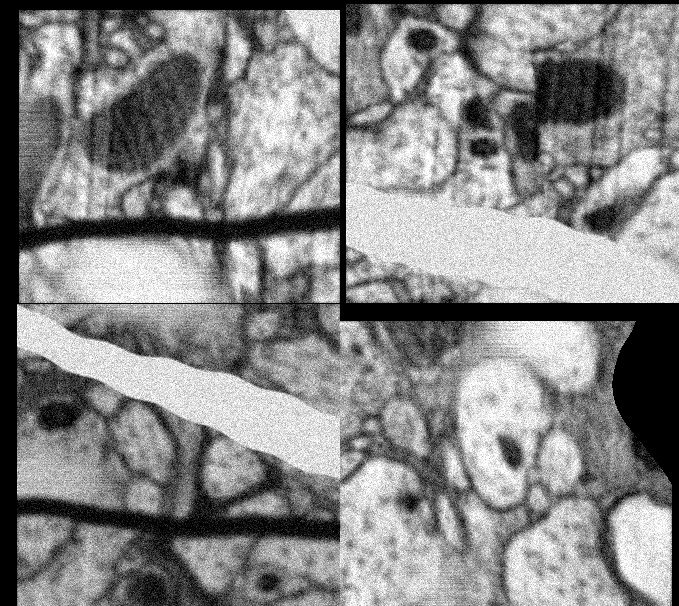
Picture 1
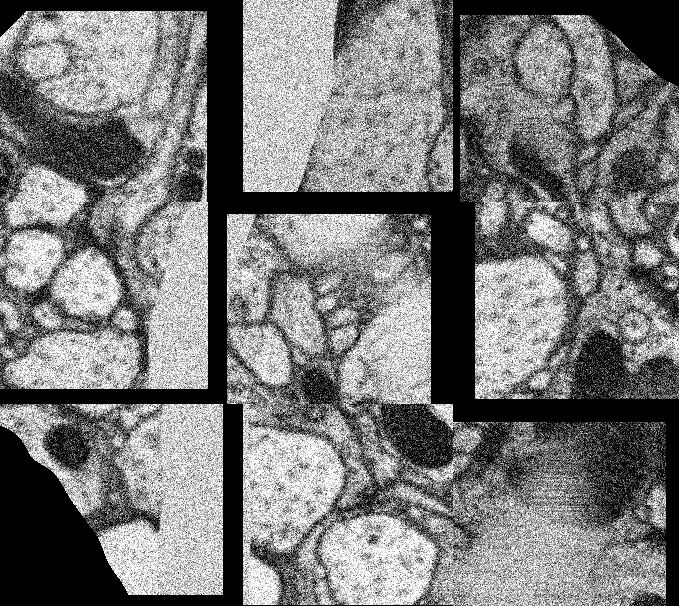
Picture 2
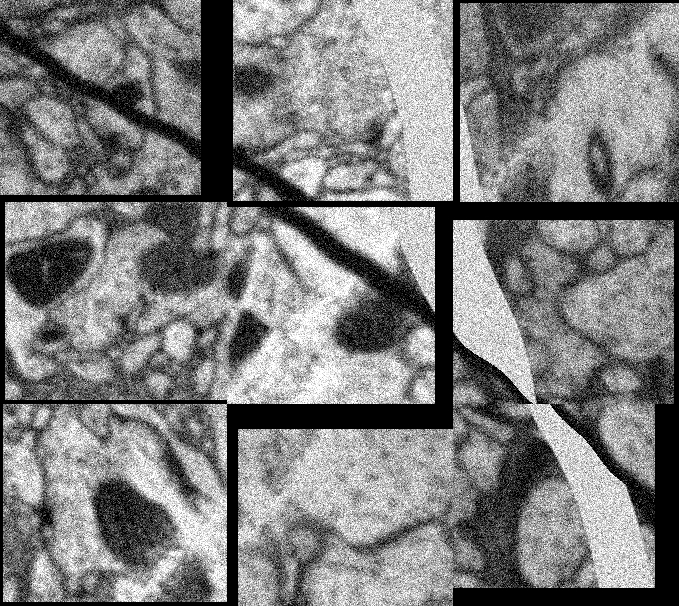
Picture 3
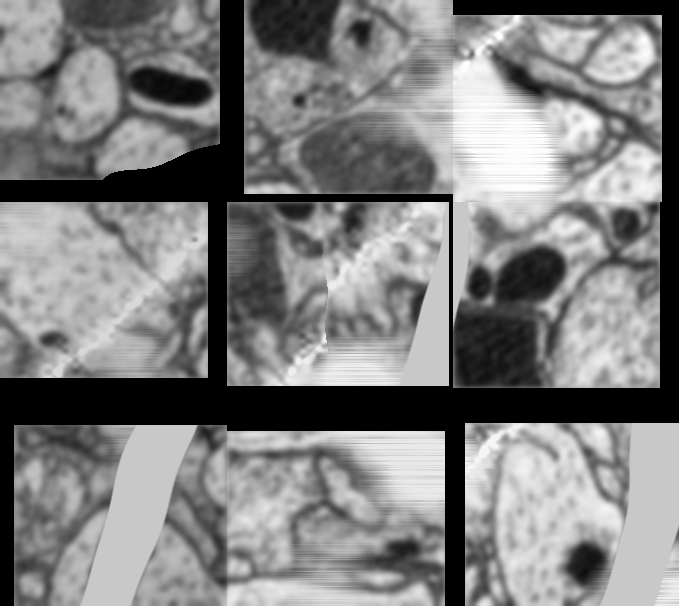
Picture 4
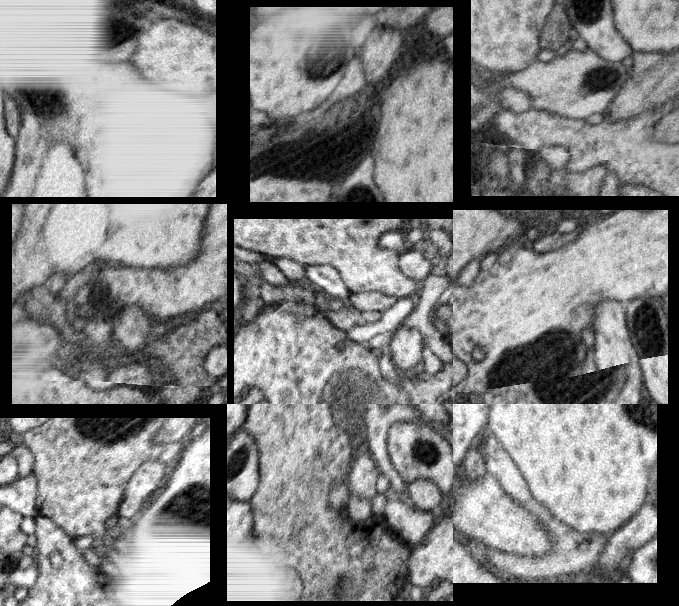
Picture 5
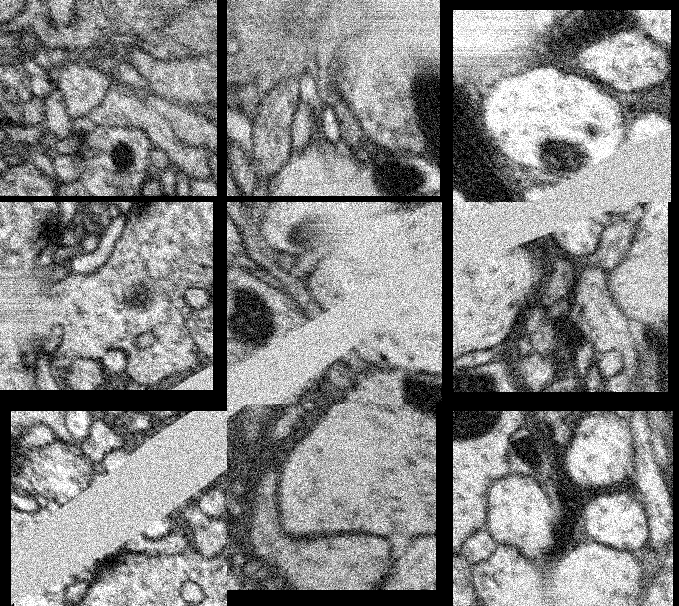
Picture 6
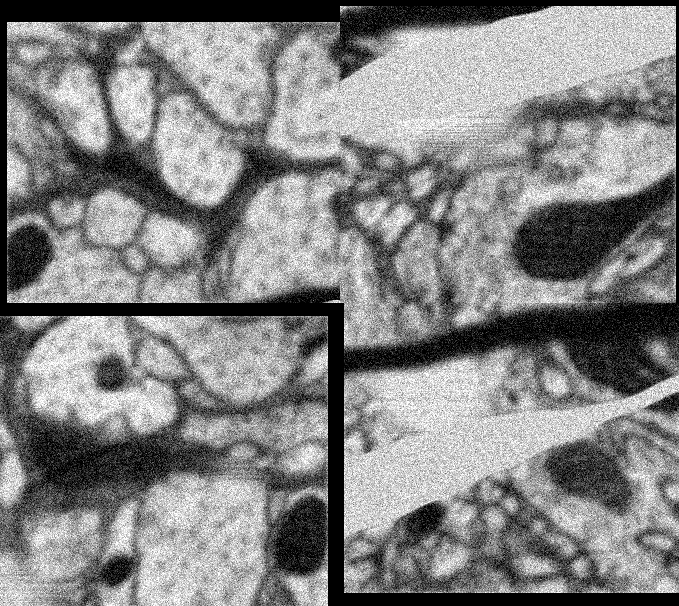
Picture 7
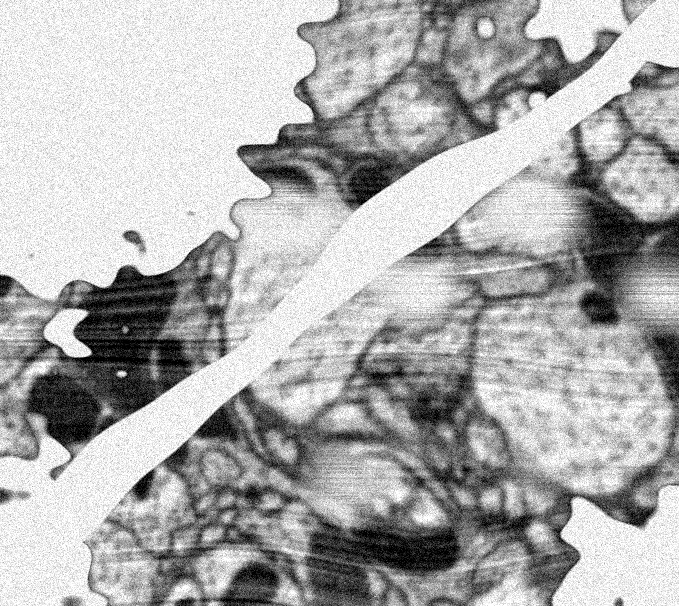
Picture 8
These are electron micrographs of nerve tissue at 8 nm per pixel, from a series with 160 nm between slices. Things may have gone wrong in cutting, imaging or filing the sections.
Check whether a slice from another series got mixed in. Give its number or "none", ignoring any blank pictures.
none

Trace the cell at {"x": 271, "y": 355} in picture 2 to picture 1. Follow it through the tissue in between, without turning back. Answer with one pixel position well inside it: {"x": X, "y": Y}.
{"x": 140, "y": 435}

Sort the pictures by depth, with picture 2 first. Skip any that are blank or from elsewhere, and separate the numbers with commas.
2, 8, 4, 1, 3, 7, 6, 5

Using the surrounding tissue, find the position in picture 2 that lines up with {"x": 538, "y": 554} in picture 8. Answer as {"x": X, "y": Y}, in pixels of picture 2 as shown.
{"x": 479, "y": 73}

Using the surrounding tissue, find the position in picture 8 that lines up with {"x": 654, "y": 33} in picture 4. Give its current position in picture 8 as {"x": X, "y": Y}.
{"x": 463, "y": 243}

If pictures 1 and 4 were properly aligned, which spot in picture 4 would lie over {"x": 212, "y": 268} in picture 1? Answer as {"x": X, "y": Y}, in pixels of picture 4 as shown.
{"x": 260, "y": 596}

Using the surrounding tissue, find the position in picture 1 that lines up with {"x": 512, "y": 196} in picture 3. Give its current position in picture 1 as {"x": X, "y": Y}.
{"x": 443, "y": 486}

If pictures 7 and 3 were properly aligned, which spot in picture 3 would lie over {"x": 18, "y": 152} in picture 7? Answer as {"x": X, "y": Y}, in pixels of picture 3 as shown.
{"x": 542, "y": 371}

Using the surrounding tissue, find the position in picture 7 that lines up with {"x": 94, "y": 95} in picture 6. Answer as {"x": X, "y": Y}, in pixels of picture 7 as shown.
{"x": 375, "y": 442}

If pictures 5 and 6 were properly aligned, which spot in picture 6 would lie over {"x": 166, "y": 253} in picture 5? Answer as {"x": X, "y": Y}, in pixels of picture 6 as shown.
{"x": 309, "y": 462}

